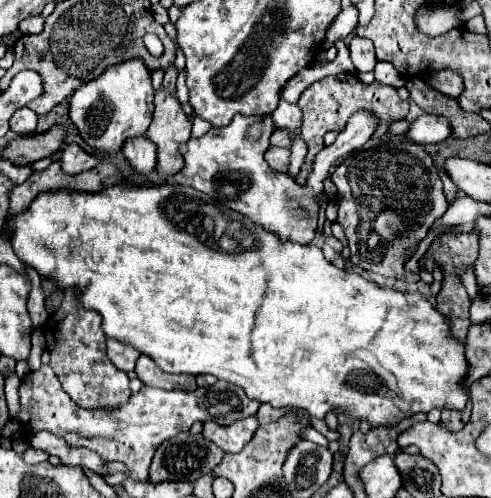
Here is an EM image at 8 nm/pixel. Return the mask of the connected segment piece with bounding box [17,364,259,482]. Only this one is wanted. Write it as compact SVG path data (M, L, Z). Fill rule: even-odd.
M43 364L39 370L29 372L19 386L19 414L17 422L23 426L25 434L35 434L39 430L49 430L59 434L73 446L83 446L99 454L103 460L119 460L127 468L127 476L135 482L149 482L149 464L155 450L169 438L179 432L187 432L195 422L217 422L233 424L245 416L253 416L259 408L255 400L249 400L241 388L225 380L217 380L213 386L197 388L193 392L185 390L157 390L143 386L139 392L133 392L129 400L117 408L103 410L85 410L77 406L69 394L61 388L53 370ZM207 402L207 408L205 408Z

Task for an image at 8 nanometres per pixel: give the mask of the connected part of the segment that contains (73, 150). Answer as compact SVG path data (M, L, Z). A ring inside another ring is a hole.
M77 144L63 146L59 162L61 162L61 170L65 174L79 174L79 172L91 170L91 168L95 168L99 164L99 160L95 156L83 152Z

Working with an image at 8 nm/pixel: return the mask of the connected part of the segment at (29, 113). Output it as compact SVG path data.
M19 108L19 110L11 116L9 124L11 124L11 130L13 130L15 134L27 136L27 134L31 134L31 132L35 130L35 126L37 126L37 114L35 114L33 110L29 110L29 108Z

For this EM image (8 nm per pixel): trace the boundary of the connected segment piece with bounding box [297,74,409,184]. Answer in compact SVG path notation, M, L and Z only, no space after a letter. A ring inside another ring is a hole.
M339 74L339 76L327 76L315 84L311 84L299 98L297 106L303 112L303 120L301 120L301 128L299 128L299 136L307 142L309 152L305 156L305 164L297 176L299 184L305 184L307 176L313 170L313 158L315 154L323 148L323 136L327 132L339 132L345 128L349 116L361 108L371 110L377 120L383 122L395 122L407 116L409 112L409 102L401 100L397 90L393 86L385 86L381 82L373 82L373 84L363 84L355 74Z

